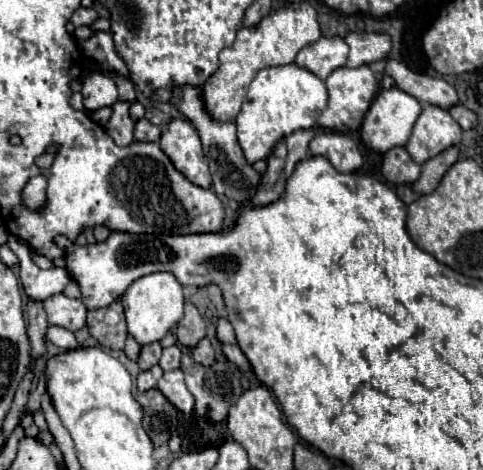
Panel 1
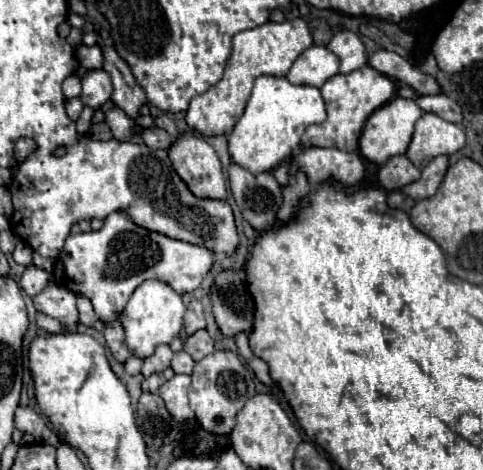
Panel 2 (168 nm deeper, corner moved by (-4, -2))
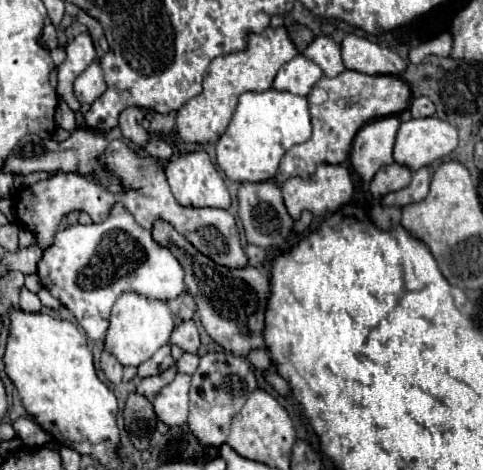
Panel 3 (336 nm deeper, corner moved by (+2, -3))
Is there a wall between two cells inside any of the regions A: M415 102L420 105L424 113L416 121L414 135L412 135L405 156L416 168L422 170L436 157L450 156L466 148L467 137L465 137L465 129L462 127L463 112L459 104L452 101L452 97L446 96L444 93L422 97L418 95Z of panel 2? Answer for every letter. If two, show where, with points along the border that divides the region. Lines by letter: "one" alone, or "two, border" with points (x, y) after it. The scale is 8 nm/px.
A: two, border (424, 112), (431, 111), (437, 113), (443, 119), (461, 126)

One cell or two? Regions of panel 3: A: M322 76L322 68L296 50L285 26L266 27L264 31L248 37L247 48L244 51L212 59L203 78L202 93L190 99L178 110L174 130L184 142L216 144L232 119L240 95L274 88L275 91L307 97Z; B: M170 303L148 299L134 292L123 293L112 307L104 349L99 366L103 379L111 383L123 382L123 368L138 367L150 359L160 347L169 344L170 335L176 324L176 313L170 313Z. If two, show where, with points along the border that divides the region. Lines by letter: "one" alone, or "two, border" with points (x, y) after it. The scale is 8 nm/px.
A: two, border (299, 54), (288, 60), (276, 72), (271, 84), (272, 87)
B: two, border (103, 352), (108, 351), (123, 367)

